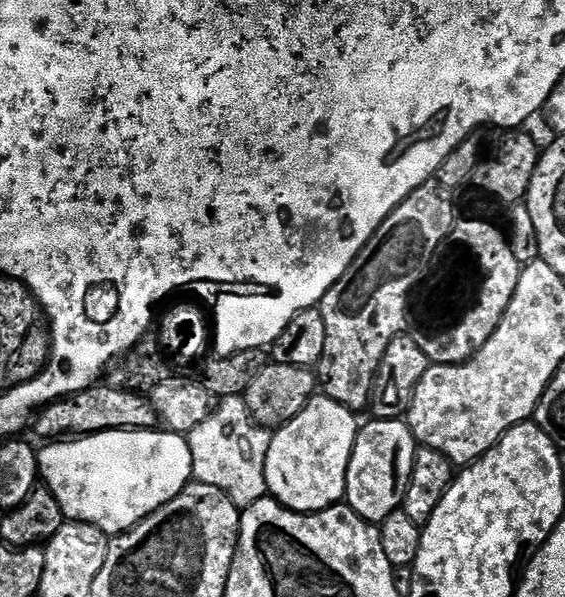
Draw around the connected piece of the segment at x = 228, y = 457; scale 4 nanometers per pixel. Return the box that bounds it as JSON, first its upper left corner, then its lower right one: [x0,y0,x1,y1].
[187,397,271,508]

